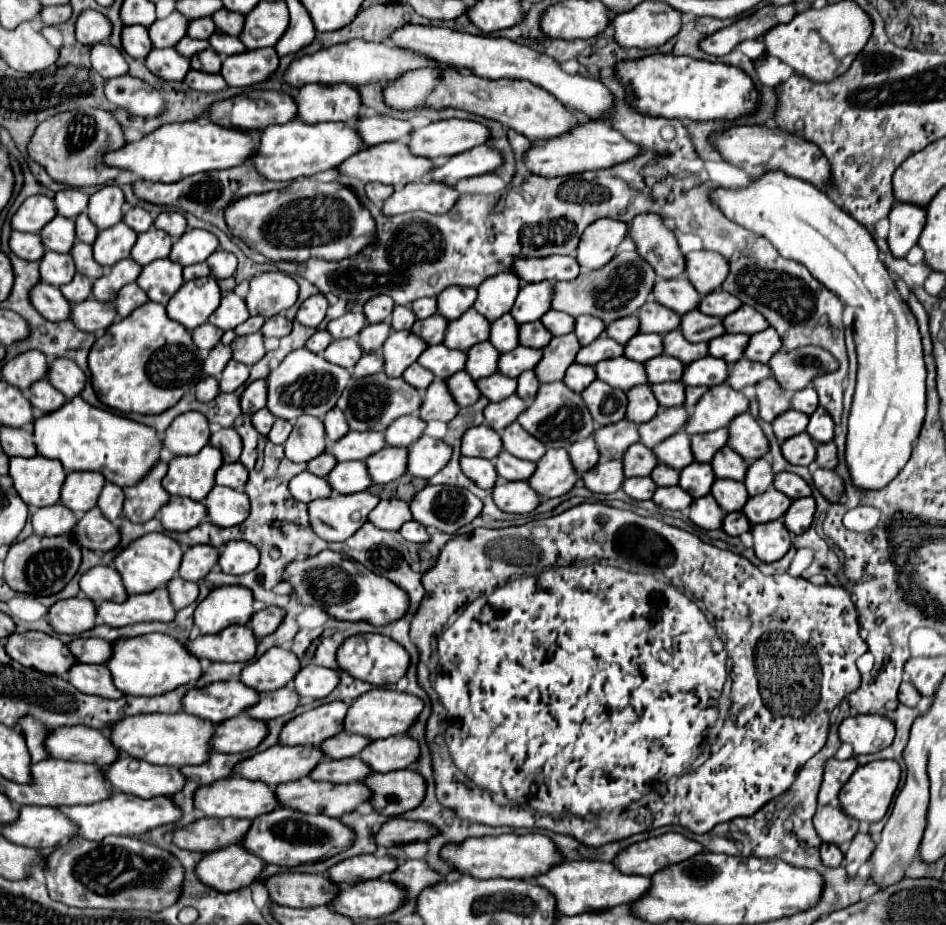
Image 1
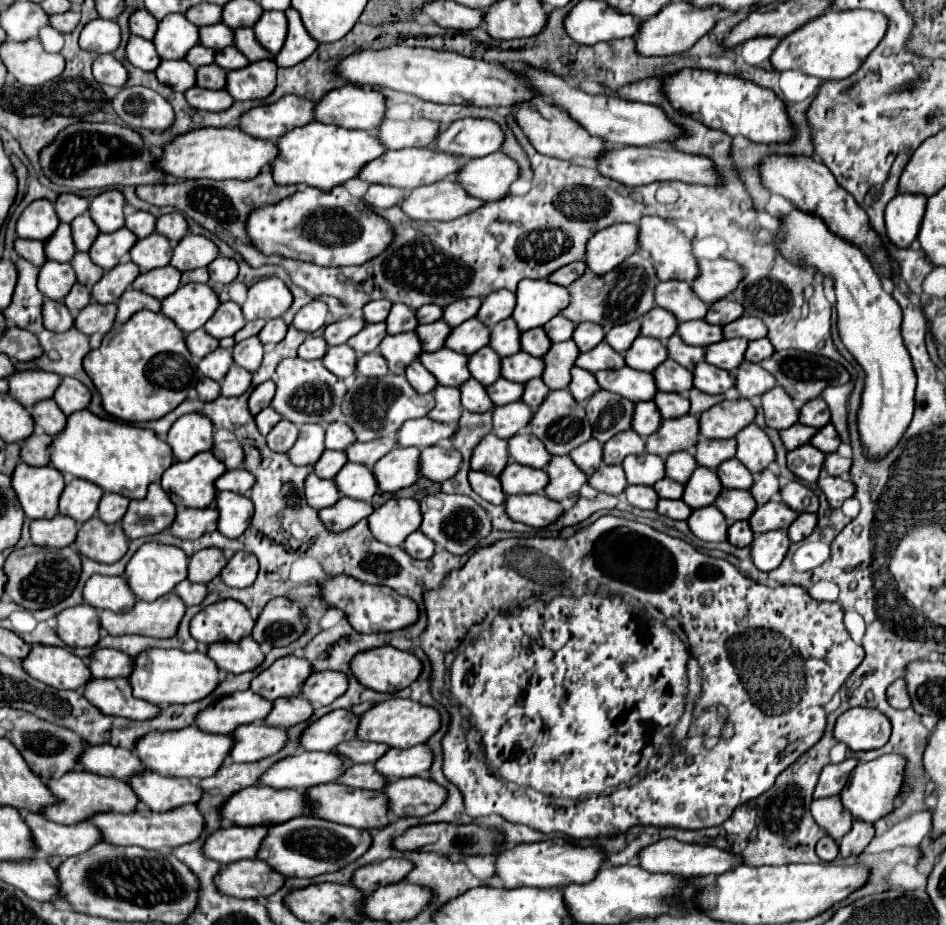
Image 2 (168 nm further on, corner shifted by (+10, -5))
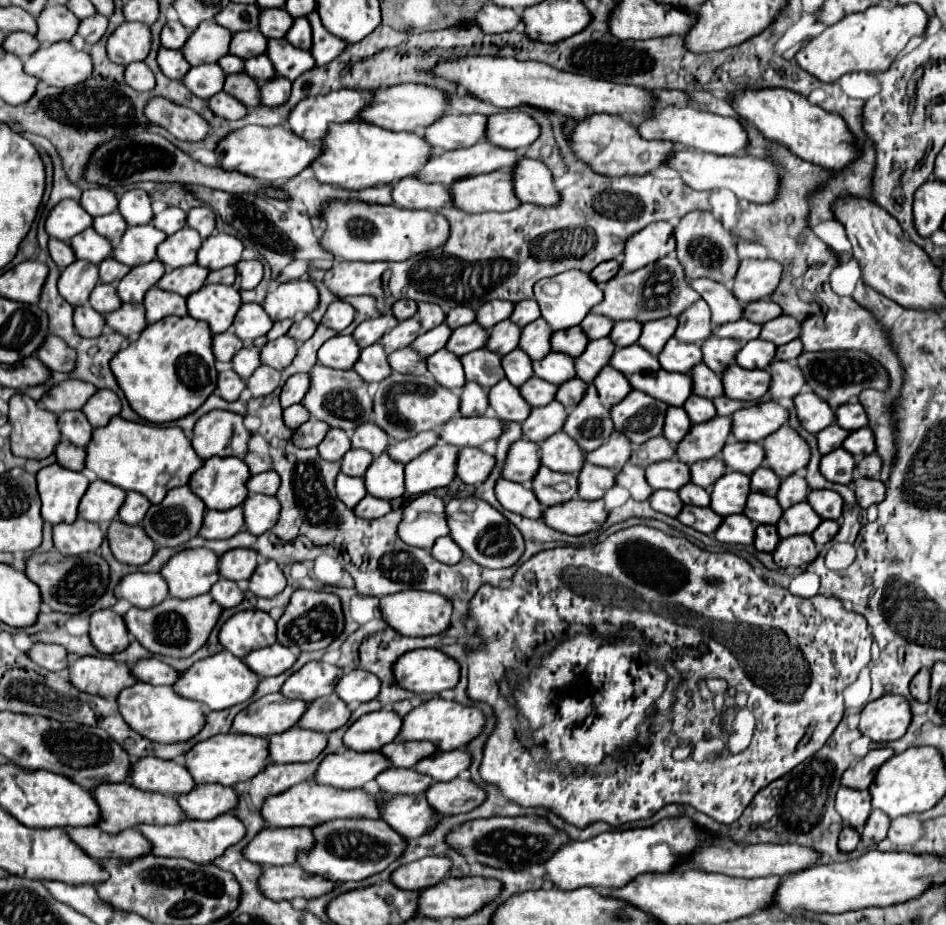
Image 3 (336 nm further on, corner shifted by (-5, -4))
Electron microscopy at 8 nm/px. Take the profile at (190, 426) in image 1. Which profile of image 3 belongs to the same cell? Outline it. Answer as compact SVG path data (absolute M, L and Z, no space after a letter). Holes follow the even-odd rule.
M211 410L195 422L191 444L201 460L211 456L243 458L249 434L243 426L243 416L227 410Z

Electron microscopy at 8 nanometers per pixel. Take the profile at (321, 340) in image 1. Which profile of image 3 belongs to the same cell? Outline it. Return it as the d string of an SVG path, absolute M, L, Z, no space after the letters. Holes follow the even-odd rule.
M333 336L319 348L319 362L329 368L353 368L359 358L359 346L351 336Z

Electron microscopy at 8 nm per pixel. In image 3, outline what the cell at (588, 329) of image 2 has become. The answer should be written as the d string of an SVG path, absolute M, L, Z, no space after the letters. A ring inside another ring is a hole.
M623 320L623 322L615 322L615 328L611 328L609 340L613 340L613 344L617 348L623 348L623 346L635 344L639 334L641 334L641 324L639 322Z

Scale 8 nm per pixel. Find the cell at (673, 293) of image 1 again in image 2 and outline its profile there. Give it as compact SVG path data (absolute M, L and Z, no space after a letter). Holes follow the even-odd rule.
M666 281L656 287L656 305L672 311L680 321L704 319L708 305L698 299L692 285L686 281Z

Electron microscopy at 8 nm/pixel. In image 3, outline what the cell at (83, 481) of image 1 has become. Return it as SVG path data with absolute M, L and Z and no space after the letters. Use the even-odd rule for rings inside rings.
M95 480L89 484L79 504L79 516L89 522L111 522L125 500L125 490Z

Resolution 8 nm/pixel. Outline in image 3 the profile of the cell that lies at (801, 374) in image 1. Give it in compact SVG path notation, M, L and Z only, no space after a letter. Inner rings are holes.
M835 350L835 352L801 352L799 358L793 360L793 364L803 372L805 382L811 386L811 390L823 398L833 410L845 402L851 402L857 398L857 394L865 388L885 390L889 380L883 366L859 350Z

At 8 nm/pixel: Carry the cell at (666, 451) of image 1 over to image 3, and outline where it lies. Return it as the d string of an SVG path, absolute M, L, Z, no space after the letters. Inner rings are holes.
M719 458L711 460L699 460L691 466L691 482L695 482L701 488L709 488L715 484L719 476L725 474L725 464Z

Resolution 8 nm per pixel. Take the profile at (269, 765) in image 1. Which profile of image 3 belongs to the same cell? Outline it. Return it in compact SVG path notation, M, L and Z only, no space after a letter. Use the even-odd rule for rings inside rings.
M339 750L325 756L311 776L317 784L327 784L333 788L363 788L365 782L373 780L379 772L387 770L391 764L381 752L355 752Z

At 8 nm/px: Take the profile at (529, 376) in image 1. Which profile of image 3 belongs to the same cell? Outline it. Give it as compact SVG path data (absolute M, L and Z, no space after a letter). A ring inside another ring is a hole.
M571 378L571 380L567 380L567 382L563 382L563 384L557 386L555 400L561 402L567 410L573 410L575 404L581 400L585 388L587 388L585 382L581 382L579 378Z

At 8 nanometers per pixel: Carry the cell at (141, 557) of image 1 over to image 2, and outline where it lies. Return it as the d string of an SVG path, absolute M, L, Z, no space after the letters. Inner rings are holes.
M144 543L136 555L130 559L126 567L126 581L132 587L134 595L142 601L156 601L158 597L170 593L180 581L188 577L188 555L172 545L160 545L160 543Z

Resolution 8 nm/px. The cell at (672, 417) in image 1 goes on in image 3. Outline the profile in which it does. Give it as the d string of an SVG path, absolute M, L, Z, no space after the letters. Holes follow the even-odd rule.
M715 416L713 420L707 420L703 424L693 424L687 436L677 444L675 456L685 464L713 458L725 446L729 432L731 418L723 416Z

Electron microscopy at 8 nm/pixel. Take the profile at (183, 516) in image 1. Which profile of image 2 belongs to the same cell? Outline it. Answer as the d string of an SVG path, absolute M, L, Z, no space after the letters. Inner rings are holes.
M210 505L206 509L178 509L170 533L180 539L198 539L208 531L208 525L212 529L216 521L218 521L216 505Z

